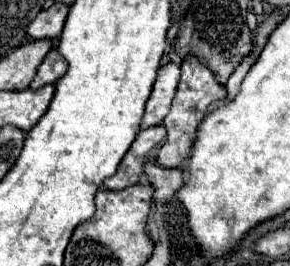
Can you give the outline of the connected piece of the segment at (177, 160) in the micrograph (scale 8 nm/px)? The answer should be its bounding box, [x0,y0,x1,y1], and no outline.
[157,56,225,168]

